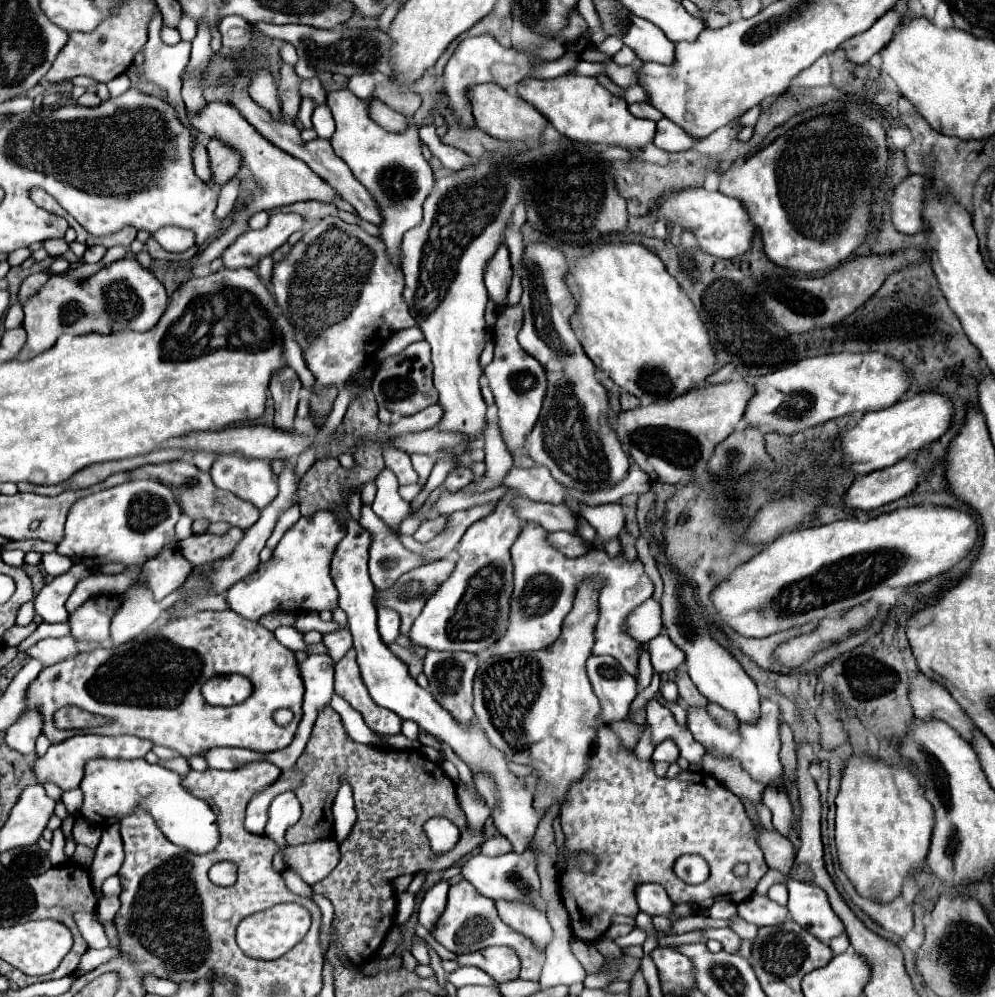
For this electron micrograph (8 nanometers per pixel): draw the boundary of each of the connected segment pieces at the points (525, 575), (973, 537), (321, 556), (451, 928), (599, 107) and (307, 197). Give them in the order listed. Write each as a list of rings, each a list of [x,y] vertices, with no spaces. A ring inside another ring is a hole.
[[[526,523],[522,535],[512,545],[512,563],[514,563],[514,591],[510,599],[510,617],[506,635],[500,637],[494,645],[494,653],[526,653],[534,649],[544,649],[560,635],[560,625],[568,615],[574,599],[576,585],[590,575],[604,575],[606,585],[600,591],[599,617],[594,637],[594,655],[610,655],[614,657],[632,677],[638,675],[638,657],[640,657],[640,643],[632,639],[624,631],[624,623],[628,615],[642,605],[646,599],[652,597],[654,583],[646,575],[644,565],[634,559],[628,561],[620,551],[616,557],[610,557],[604,549],[596,549],[586,553],[586,557],[568,559],[562,557],[560,551],[554,551],[546,543],[546,533],[536,523]]]
[[[940,505],[900,507],[870,521],[842,519],[830,525],[798,529],[780,535],[758,555],[734,567],[726,579],[716,583],[710,593],[712,605],[722,625],[728,625],[744,637],[768,637],[778,631],[814,625],[824,617],[848,611],[866,603],[878,587],[908,587],[938,577],[962,561],[978,541],[978,523],[964,509]]]
[[[316,511],[312,517],[300,517],[280,539],[272,559],[260,563],[250,579],[242,579],[242,583],[226,591],[230,609],[254,621],[272,611],[332,611],[338,607],[338,591],[330,577],[330,563],[344,535],[346,527],[330,511]]]
[[[460,881],[456,885],[450,887],[450,895],[448,895],[448,903],[444,913],[440,915],[440,919],[436,921],[436,925],[430,929],[430,935],[444,945],[448,951],[456,953],[456,955],[464,955],[464,953],[472,953],[472,951],[480,951],[484,947],[490,945],[506,945],[512,947],[516,951],[516,955],[522,961],[522,975],[520,979],[526,981],[538,981],[540,971],[542,971],[542,963],[544,963],[544,951],[538,951],[530,939],[526,939],[524,935],[518,935],[516,931],[510,931],[510,927],[506,927],[496,913],[496,905],[492,899],[486,899],[484,895],[480,895],[468,881]]]
[[[562,75],[556,79],[530,79],[530,83],[516,85],[518,95],[534,105],[546,119],[568,139],[584,145],[618,145],[628,151],[644,149],[654,141],[656,123],[638,119],[626,109],[626,101],[606,91],[596,77]]]
[[[212,101],[212,103],[206,103],[198,113],[192,113],[186,109],[186,115],[194,129],[198,129],[200,133],[206,133],[208,137],[218,137],[242,153],[242,167],[238,171],[238,177],[242,181],[242,191],[244,191],[244,209],[240,213],[234,213],[234,223],[230,225],[230,229],[220,239],[214,239],[196,257],[196,265],[212,263],[216,257],[220,257],[224,249],[232,245],[236,237],[240,237],[248,229],[248,219],[256,211],[270,211],[298,201],[336,203],[336,199],[340,199],[338,191],[330,187],[324,179],[318,179],[318,175],[314,175],[314,171],[306,167],[306,163],[302,163],[300,159],[294,159],[292,155],[286,155],[284,151],[274,147],[268,139],[262,139],[262,135],[258,135],[258,131],[254,131],[254,127],[250,127],[250,123],[246,123],[246,119],[242,119],[242,115],[238,115],[238,111],[234,111],[234,107],[230,107],[228,103]]]

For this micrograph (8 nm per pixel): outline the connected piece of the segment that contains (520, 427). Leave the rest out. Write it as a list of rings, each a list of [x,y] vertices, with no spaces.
[[[508,305],[498,313],[498,321],[494,327],[496,333],[496,349],[494,349],[494,359],[492,363],[484,369],[484,375],[488,377],[490,389],[494,393],[496,405],[498,405],[498,425],[502,429],[502,437],[508,445],[510,451],[520,447],[524,443],[524,435],[532,431],[534,423],[538,421],[542,401],[546,397],[546,371],[544,367],[526,351],[520,349],[516,335],[522,329],[524,323],[524,311],[522,305]]]

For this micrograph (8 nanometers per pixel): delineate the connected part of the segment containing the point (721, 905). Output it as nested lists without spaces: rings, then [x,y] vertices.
[[[718,901],[708,909],[708,915],[713,919],[729,919],[732,915],[736,915],[736,905],[726,903],[726,901]]]

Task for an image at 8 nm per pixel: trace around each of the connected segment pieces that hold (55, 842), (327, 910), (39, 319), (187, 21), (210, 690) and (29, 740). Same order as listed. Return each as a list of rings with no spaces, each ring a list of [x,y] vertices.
[[[58,829],[58,831],[54,831],[54,839],[52,839],[52,849],[50,849],[50,863],[54,865],[54,867],[58,867],[60,863],[66,863],[68,861],[68,857],[64,855],[64,843],[66,843],[66,839],[64,839],[64,835],[62,835],[62,831]]]
[[[312,893],[312,901],[320,907],[322,911],[322,921],[324,921],[324,929],[322,929],[322,945],[324,949],[328,949],[328,935],[330,935],[330,923],[334,919],[334,909],[332,909],[332,903],[324,897],[324,895],[318,895],[318,893]]]
[[[134,241],[130,245],[130,253],[124,259],[102,267],[98,273],[84,281],[68,281],[64,275],[52,275],[46,285],[28,299],[28,303],[22,303],[22,327],[26,329],[28,337],[22,351],[16,355],[16,361],[28,361],[48,351],[64,333],[110,335],[126,329],[150,331],[164,315],[168,307],[168,295],[164,285],[138,263],[136,255],[142,249],[144,245],[140,241]]]
[[[183,13],[178,23],[178,31],[182,35],[182,41],[192,41],[196,36],[196,21],[194,19]]]
[[[220,675],[202,685],[202,695],[210,705],[236,705],[246,701],[252,691],[252,683],[242,675]]]
[[[26,711],[20,721],[16,721],[8,731],[6,731],[6,739],[4,743],[22,753],[22,755],[32,755],[34,753],[34,743],[36,737],[40,735],[42,729],[42,715],[38,715],[38,711]]]

